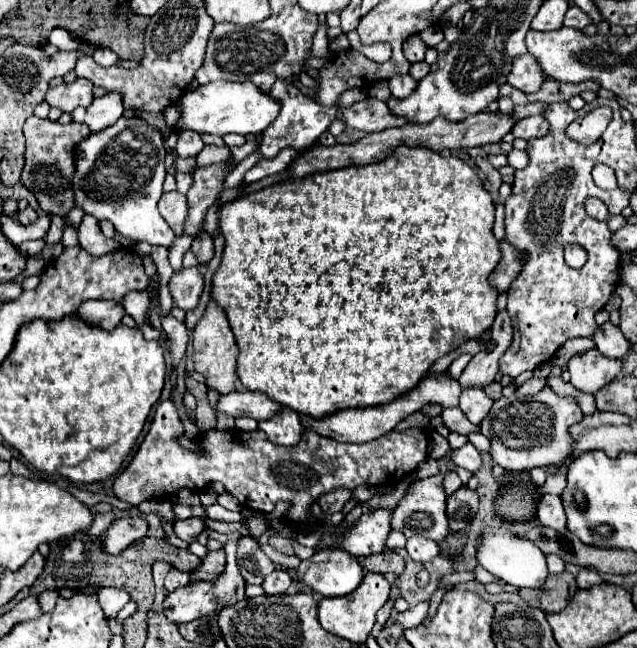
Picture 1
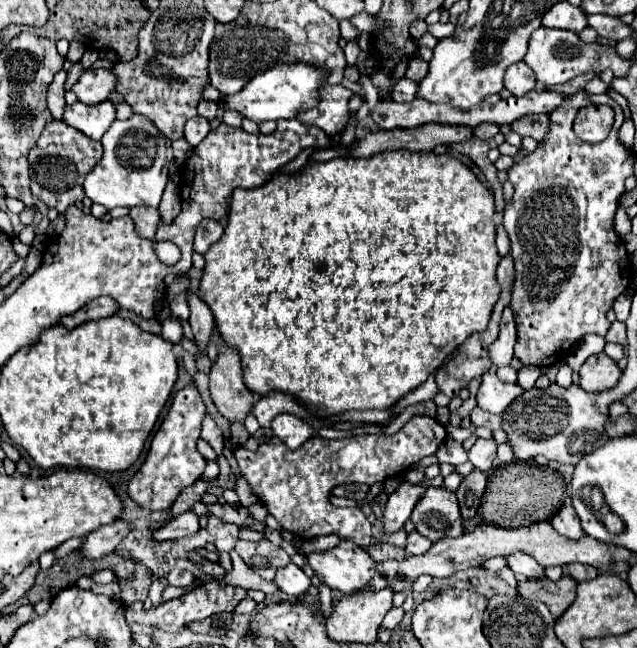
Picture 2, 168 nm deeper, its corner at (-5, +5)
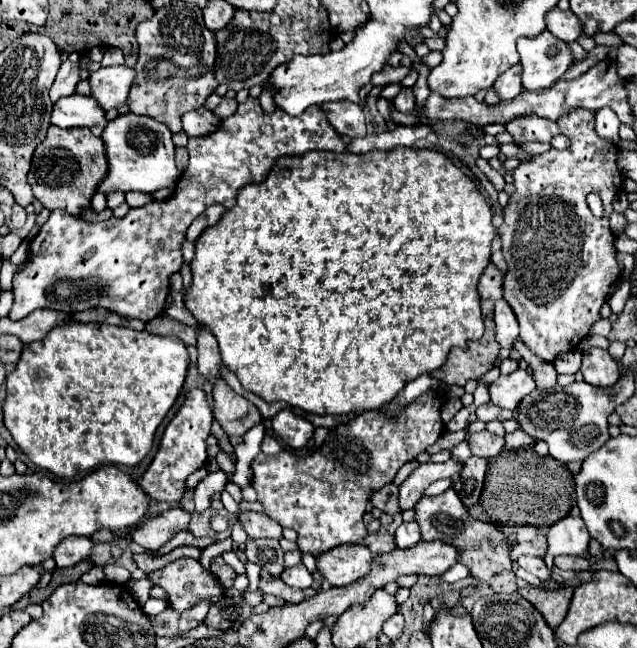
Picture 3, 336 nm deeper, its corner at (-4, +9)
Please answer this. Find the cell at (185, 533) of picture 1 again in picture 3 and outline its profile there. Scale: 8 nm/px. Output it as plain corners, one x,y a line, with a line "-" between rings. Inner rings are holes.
176,507
176,509
170,509
166,513
144,519
140,529
136,529
132,533
132,541
144,549
156,551
162,545
166,545
176,533
186,531
190,525
190,517
192,517
190,511

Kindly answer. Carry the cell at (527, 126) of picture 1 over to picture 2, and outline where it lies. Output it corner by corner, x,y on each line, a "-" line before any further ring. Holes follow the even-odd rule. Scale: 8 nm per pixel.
533,115
533,117
521,117
521,121
513,121
511,129
519,133
521,137
533,137
537,141
545,139
549,131
549,117
545,115

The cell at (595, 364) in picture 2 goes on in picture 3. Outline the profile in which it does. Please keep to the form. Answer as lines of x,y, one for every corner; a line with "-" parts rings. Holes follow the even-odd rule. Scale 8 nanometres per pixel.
592,347
584,357
582,357
582,367
580,367
584,381
596,387
612,387
620,373
618,373
618,363
610,357
606,349

